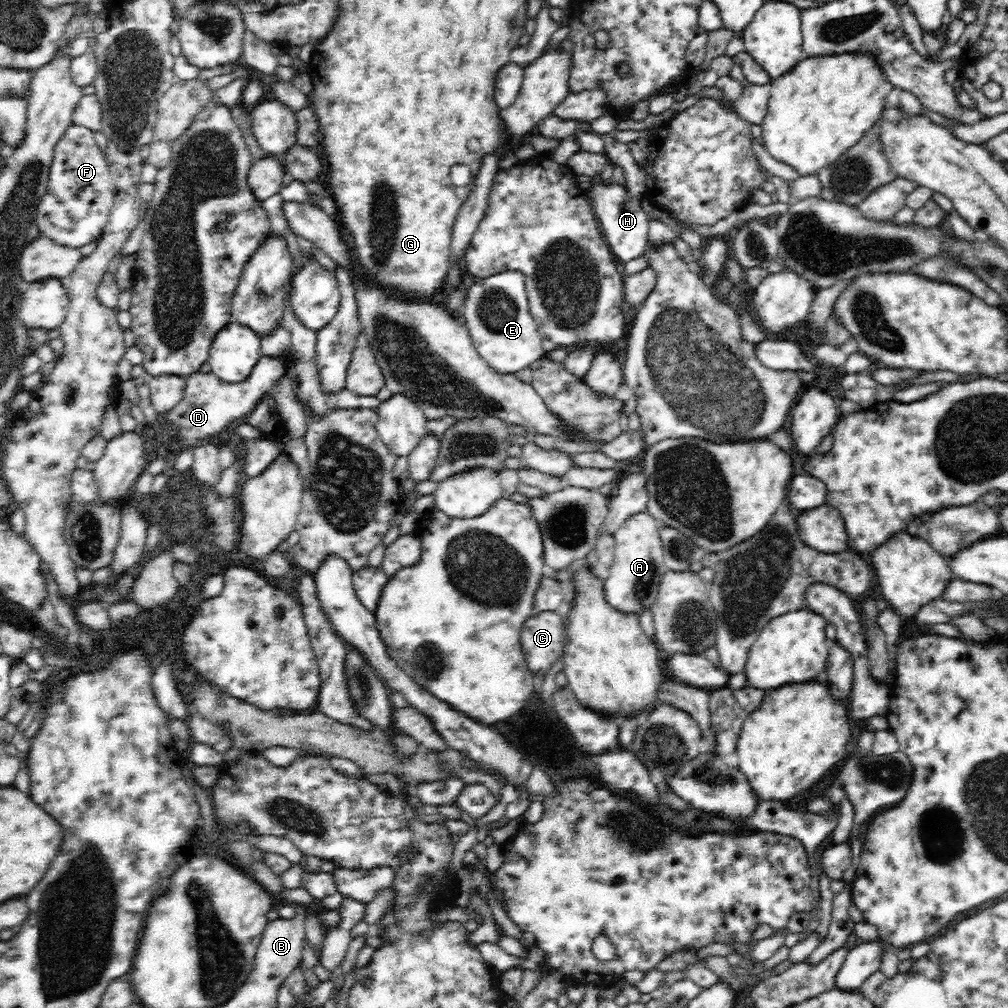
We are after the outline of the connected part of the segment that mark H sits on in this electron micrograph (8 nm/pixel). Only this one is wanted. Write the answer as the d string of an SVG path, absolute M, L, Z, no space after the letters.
M600 176L594 177L593 187L587 196L599 221L600 231L610 251L622 262L630 262L638 256L644 256L648 250L648 211L647 204L642 204L630 196L626 187L616 183L601 185Z

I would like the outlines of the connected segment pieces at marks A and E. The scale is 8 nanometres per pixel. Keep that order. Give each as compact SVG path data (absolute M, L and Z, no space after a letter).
M646 511L630 516L624 522L622 528L618 529L613 538L616 544L615 558L613 563L603 572L603 593L606 603L616 612L622 612L625 616L640 616L644 610L649 610L651 605L656 602L659 586L663 576L668 571L664 564L666 552L658 534L660 524Z
M506 271L484 279L472 280L468 286L465 286L465 291L468 296L459 309L463 316L464 326L466 326L477 353L492 368L502 374L514 374L547 355L542 347L544 336L539 332L538 325L529 311L525 277L521 272Z

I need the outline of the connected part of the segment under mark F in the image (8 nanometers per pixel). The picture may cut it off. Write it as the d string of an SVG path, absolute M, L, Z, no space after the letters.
M72 123L56 144L46 194L37 206L39 234L56 244L72 248L97 242L109 223L112 200L114 187L108 161L94 140L94 131Z

